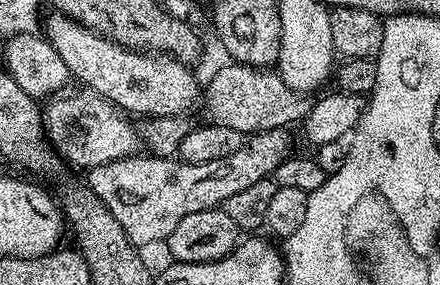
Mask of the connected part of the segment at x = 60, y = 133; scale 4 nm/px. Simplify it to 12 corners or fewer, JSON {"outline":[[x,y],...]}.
{"outline":[[90,90],[45,104],[45,132],[68,165],[134,156],[128,113]]}

